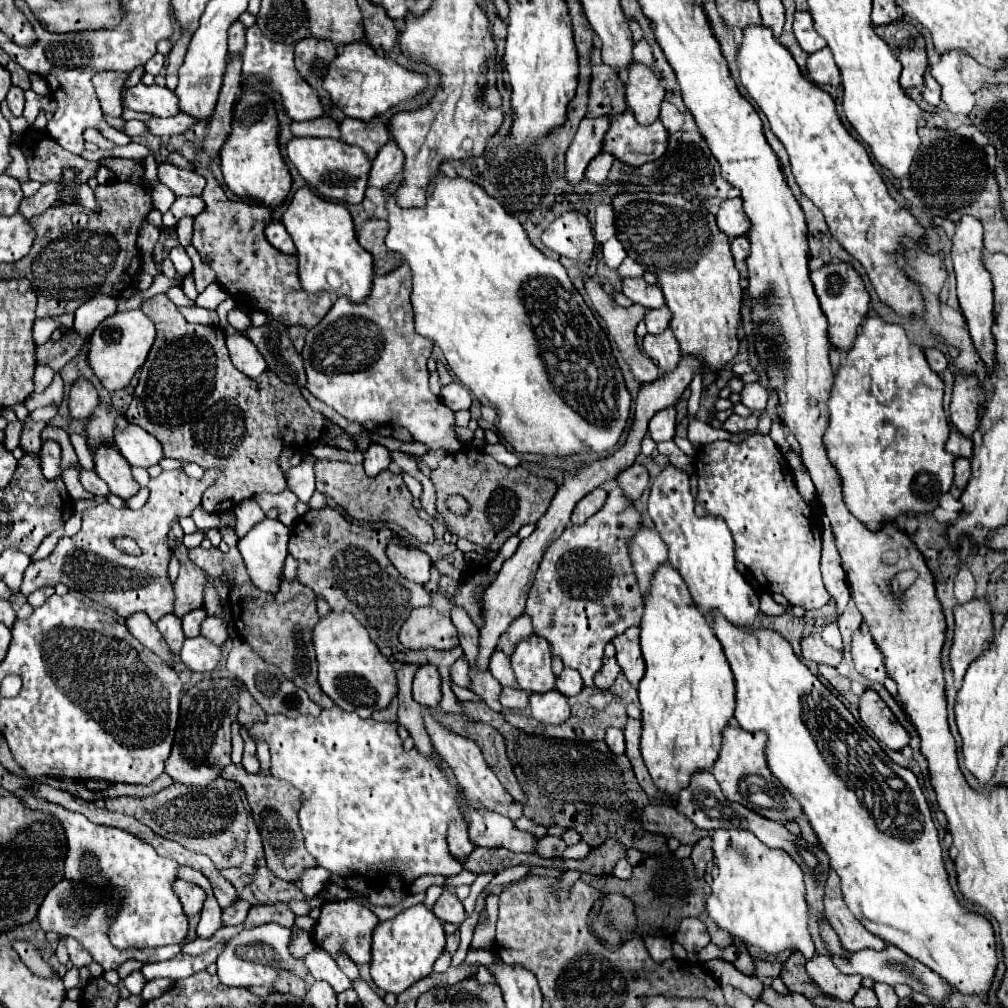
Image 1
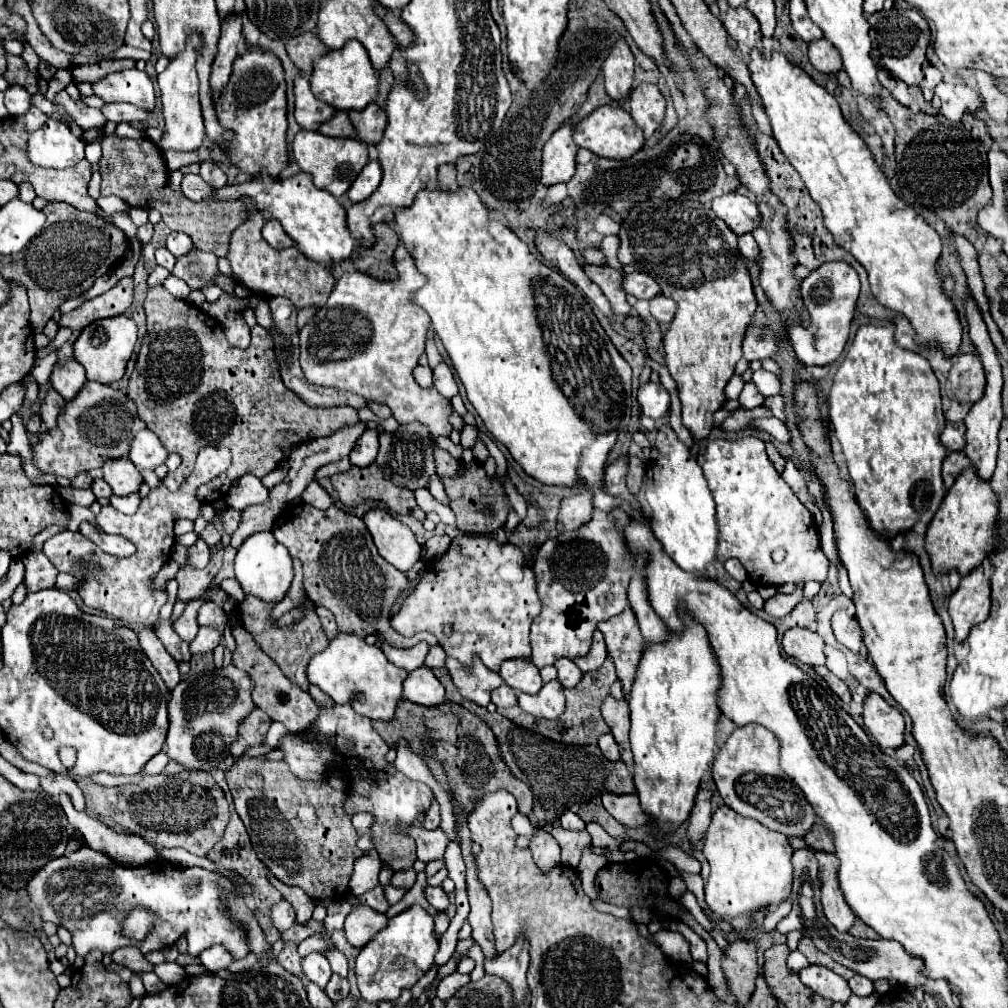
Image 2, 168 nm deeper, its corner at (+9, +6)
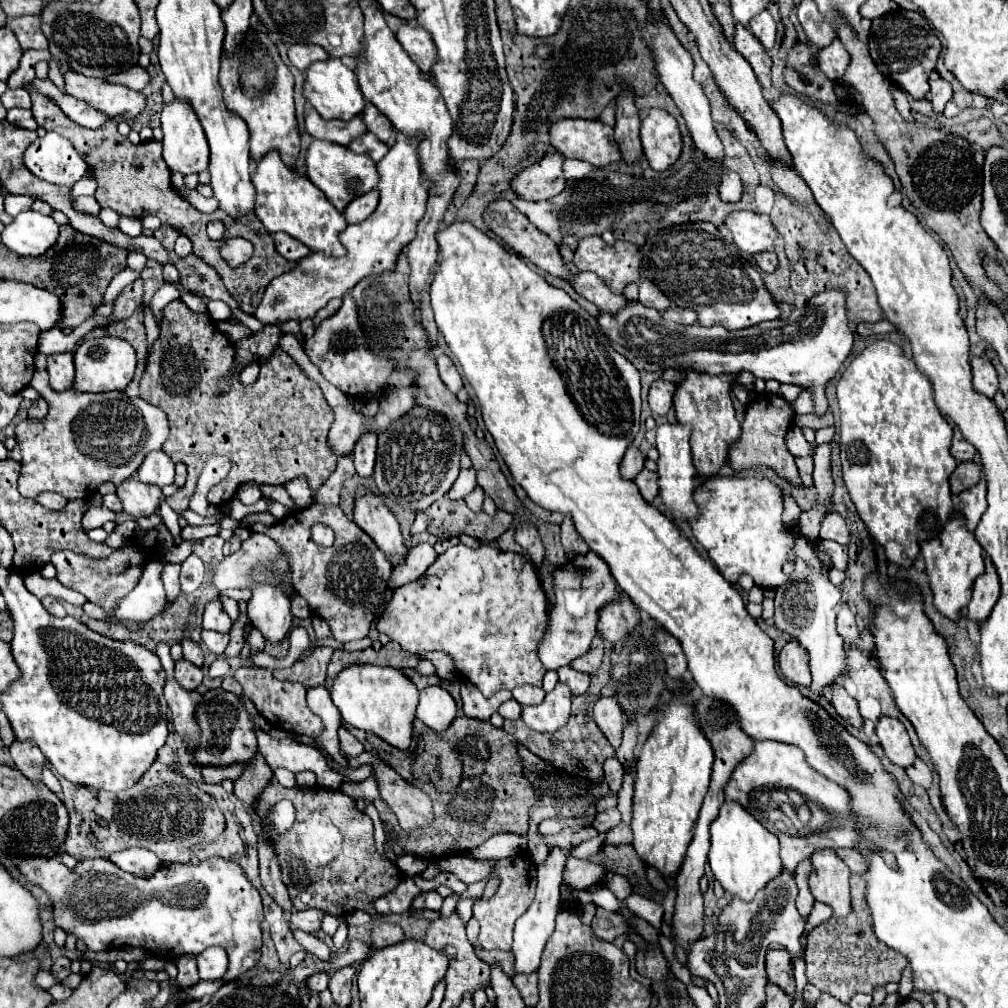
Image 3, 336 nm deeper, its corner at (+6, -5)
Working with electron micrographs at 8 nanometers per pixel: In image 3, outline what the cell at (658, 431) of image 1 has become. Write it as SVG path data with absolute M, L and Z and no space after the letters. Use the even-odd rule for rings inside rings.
M654 380L648 394L648 404L654 416L666 416L666 412L672 408L672 396L676 392L676 384L670 380Z

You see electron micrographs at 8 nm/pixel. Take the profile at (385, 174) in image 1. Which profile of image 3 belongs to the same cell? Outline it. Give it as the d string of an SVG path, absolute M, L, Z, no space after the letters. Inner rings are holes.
M372 190L366 196L352 200L344 210L344 218L348 224L360 224L376 210L376 206L378 206L378 190Z

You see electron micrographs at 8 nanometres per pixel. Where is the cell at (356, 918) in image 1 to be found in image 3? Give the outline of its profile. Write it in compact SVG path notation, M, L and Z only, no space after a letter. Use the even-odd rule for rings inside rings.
M378 922L378 926L374 926L372 930L372 940L370 944L374 948L384 948L384 946L392 946L404 940L404 932L398 924L390 924L390 922Z

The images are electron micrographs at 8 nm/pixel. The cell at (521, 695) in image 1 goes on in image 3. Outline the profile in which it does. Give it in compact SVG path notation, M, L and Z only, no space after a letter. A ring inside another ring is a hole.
M512 698L508 702L504 702L500 708L498 708L498 714L502 718L508 718L508 720L518 720L520 718L520 712L522 712L522 706Z

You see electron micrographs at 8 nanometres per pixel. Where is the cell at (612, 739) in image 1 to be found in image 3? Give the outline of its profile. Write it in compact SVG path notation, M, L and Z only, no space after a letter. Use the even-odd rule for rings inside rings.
M608 758L604 762L604 778L610 786L610 790L616 794L622 788L622 778L624 778L624 766L616 758Z

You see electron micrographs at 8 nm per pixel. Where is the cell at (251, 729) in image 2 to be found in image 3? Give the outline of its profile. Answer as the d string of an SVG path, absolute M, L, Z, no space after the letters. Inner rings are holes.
M258 752L256 758L248 762L248 770L244 770L244 774L234 782L234 796L240 798L250 808L254 808L256 800L262 794L260 790L264 790L264 786L268 786L270 780L272 780L272 770Z

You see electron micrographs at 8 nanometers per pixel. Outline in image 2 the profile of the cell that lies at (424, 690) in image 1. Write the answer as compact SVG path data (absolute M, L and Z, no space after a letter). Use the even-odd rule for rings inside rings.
M419 667L407 675L403 681L403 699L419 705L433 707L445 701L445 689L433 675L429 667Z

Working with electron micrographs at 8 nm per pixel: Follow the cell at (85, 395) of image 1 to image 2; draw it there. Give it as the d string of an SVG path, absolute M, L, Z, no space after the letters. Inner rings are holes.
M67 359L67 361L59 361L55 367L53 367L53 373L51 373L51 385L53 389L65 399L75 399L77 393L81 391L81 387L87 383L85 379L85 369L83 365L79 365L77 361L73 359Z

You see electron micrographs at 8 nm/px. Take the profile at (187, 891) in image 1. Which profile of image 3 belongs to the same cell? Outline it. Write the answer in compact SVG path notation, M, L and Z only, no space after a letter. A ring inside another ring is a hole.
M24 856L18 858L18 868L28 882L36 882L52 898L56 926L74 932L76 938L82 940L88 950L102 952L110 948L122 948L128 944L128 946L140 946L142 950L152 952L162 960L174 962L182 954L200 954L208 946L222 946L226 948L230 958L228 970L223 977L226 982L248 972L260 960L260 948L262 948L260 924L264 920L262 900L256 888L248 882L244 870L232 860L214 856L210 860L202 860L198 866L170 864L170 866L162 866L150 878L132 876L120 870L110 860L100 860L100 858L78 862L74 870L68 870L56 858Z

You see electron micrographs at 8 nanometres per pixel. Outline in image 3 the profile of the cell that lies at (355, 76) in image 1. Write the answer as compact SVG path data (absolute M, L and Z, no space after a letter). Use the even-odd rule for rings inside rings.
M328 58L324 62L314 62L306 70L304 80L304 98L318 110L318 114L326 120L340 118L340 120L352 120L354 116L362 114L364 110L364 96L360 94L356 76L346 64L338 58Z

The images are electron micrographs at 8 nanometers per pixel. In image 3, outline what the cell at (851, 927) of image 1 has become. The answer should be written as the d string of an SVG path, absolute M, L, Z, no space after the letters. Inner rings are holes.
M816 850L810 856L812 872L808 878L810 892L818 902L824 902L834 908L836 918L848 916L852 910L850 906L850 870L840 860L840 856L832 850Z

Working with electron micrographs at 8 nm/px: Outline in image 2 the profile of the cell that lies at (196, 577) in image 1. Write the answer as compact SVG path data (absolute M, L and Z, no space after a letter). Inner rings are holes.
M223 551L213 553L209 565L207 565L203 571L201 571L201 569L195 569L195 567L191 567L191 565L179 567L179 571L177 571L177 575L175 575L175 579L177 579L177 583L179 583L177 599L181 599L181 601L187 603L187 601L191 601L191 599L201 597L201 595L207 591L207 587L209 587L211 579L215 577L215 573L219 571L221 559L223 559Z

